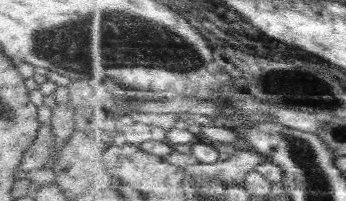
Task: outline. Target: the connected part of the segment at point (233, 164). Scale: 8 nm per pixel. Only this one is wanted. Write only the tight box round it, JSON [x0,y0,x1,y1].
[187,145,270,185]

